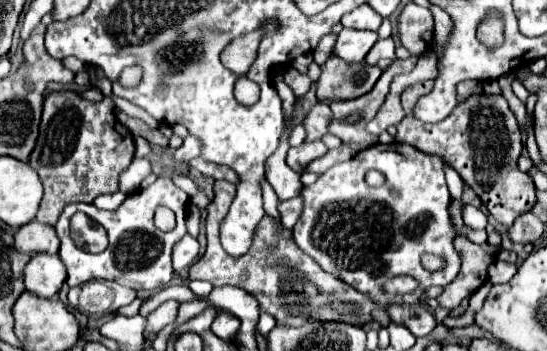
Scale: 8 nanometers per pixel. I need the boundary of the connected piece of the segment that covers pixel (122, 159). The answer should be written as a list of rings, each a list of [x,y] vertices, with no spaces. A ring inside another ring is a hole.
[[[72,90],[50,92],[44,100],[40,136],[36,138],[36,148],[32,150],[32,156],[28,160],[28,164],[38,172],[40,182],[44,184],[44,198],[40,202],[36,220],[54,226],[66,204],[92,202],[100,194],[118,192],[120,174],[130,166],[132,158],[134,158],[134,138],[128,132],[128,128],[124,128],[116,120],[112,98],[106,96],[100,102],[88,102],[88,100],[82,100]]]

